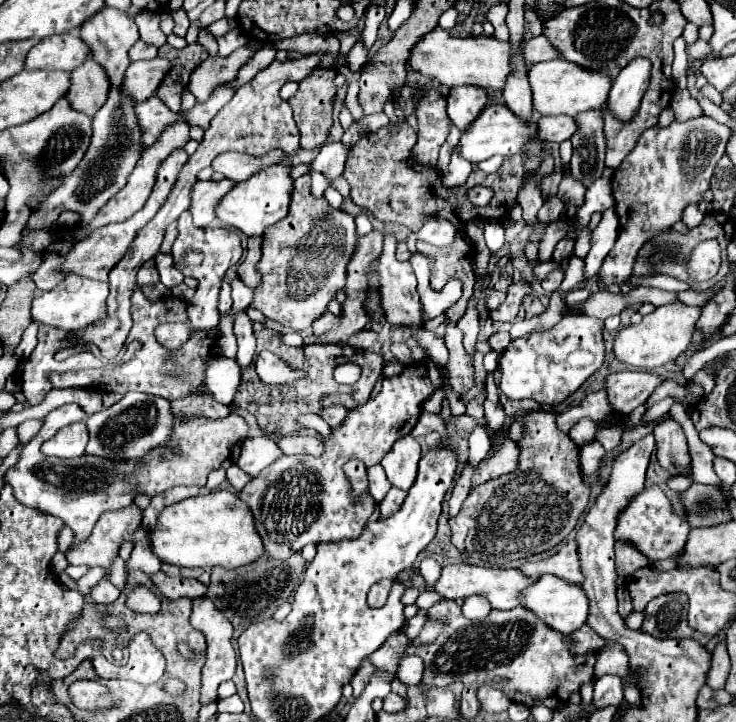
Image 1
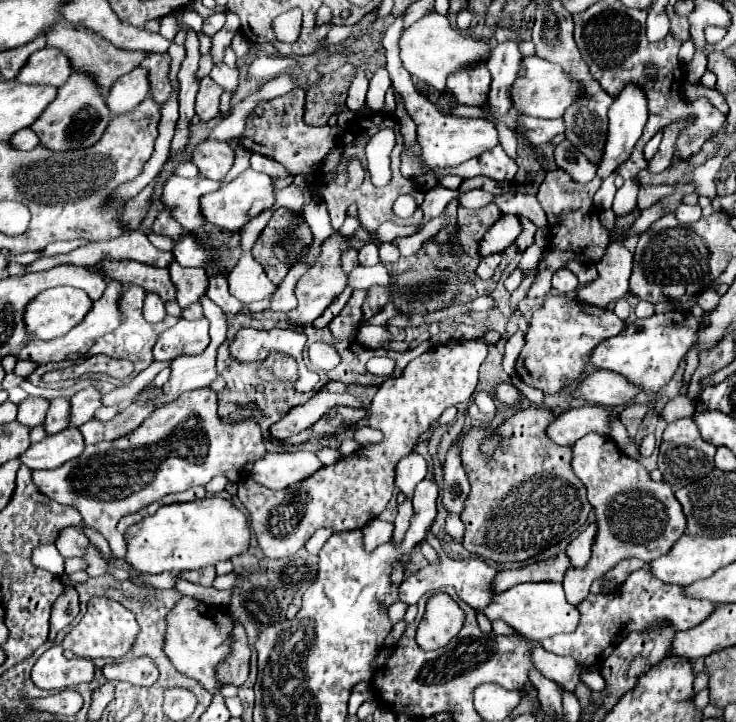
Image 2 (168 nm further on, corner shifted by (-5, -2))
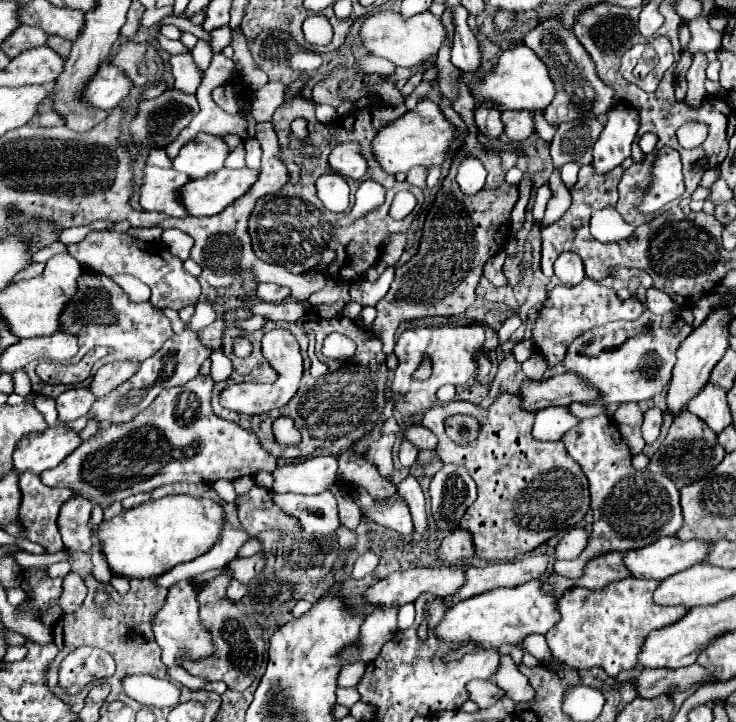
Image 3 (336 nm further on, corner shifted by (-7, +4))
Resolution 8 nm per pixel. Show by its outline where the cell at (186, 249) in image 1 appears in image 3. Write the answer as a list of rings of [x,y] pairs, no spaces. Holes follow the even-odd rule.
[[[186,325],[182,333],[174,333],[168,341],[164,341],[164,345],[152,357],[148,357],[148,361],[142,363],[142,367],[138,369],[138,373],[134,373],[128,381],[124,381],[122,385],[118,385],[108,395],[100,397],[96,401],[96,405],[92,405],[90,415],[94,419],[98,419],[102,425],[130,421],[140,411],[144,411],[164,389],[176,387],[176,385],[184,385],[186,381],[190,381],[192,377],[196,377],[198,369],[200,369],[200,363],[204,359],[208,359],[210,353],[212,351],[206,349],[206,345],[202,345],[198,333],[192,331]]]

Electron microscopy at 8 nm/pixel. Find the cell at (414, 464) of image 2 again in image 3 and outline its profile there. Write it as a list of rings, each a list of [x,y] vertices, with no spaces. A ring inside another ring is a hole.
[[[404,439],[401,443],[400,449],[399,457],[401,463],[403,465],[412,465],[418,456],[418,450],[413,443],[408,439]]]

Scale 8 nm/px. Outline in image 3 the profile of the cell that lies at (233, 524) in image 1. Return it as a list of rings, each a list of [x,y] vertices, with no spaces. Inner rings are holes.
[[[172,495],[172,497],[162,497],[158,501],[148,501],[144,505],[138,505],[134,509],[122,511],[108,523],[100,523],[98,527],[98,539],[102,543],[106,561],[110,569],[118,575],[124,575],[126,579],[150,579],[156,575],[166,573],[178,563],[192,561],[204,553],[208,553],[222,537],[222,527],[226,523],[226,511],[220,503],[204,497],[190,497],[190,495]]]

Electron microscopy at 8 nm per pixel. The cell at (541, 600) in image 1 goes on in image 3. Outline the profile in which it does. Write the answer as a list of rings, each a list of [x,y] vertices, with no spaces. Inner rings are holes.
[[[528,581],[524,585],[508,587],[508,589],[492,589],[490,593],[482,593],[470,599],[456,603],[436,627],[436,635],[454,647],[464,641],[472,641],[476,645],[498,649],[504,643],[522,641],[530,633],[546,635],[560,621],[558,599],[554,591],[544,591],[544,581]]]

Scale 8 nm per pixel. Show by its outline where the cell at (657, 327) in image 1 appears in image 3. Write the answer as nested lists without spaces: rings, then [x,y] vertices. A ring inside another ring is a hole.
[[[644,311],[634,321],[614,321],[580,335],[564,357],[564,367],[582,375],[590,385],[602,391],[604,405],[620,405],[628,401],[644,401],[662,393],[670,383],[672,367],[676,363],[676,349],[692,333],[692,325],[684,323],[674,313],[654,315]]]

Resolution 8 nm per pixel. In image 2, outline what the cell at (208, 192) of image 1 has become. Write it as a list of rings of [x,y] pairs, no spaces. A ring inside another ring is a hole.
[[[172,175],[164,183],[160,201],[164,209],[170,211],[172,219],[176,219],[186,231],[196,231],[204,225],[202,213],[198,211],[200,197],[216,189],[218,189],[218,183],[210,179],[202,179],[202,177],[184,179],[184,177]]]

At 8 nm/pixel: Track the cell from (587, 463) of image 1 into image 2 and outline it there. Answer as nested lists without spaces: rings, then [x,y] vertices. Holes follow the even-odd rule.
[[[588,433],[572,445],[572,469],[588,489],[588,501],[596,513],[596,537],[592,557],[586,567],[568,567],[564,573],[566,599],[576,605],[590,593],[594,579],[610,571],[618,561],[638,557],[650,561],[662,557],[684,535],[686,519],[674,491],[664,481],[652,481],[648,471],[628,455],[624,455],[614,439]]]

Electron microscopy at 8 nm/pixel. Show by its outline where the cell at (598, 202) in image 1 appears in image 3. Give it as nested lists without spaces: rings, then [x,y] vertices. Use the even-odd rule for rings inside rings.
[[[618,103],[608,111],[604,129],[594,145],[594,171],[612,171],[626,157],[630,157],[630,147],[640,129],[640,117],[634,105]]]

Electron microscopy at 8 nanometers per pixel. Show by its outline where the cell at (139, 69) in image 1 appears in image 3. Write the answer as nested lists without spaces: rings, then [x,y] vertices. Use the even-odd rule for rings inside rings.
[[[104,63],[86,85],[84,99],[98,109],[112,111],[128,97],[130,89],[132,81],[128,79],[128,75],[122,69],[116,69],[112,63]]]

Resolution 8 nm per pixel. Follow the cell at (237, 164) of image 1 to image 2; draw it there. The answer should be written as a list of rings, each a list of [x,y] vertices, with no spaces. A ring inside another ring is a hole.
[[[204,139],[192,151],[192,163],[206,179],[222,181],[234,163],[234,151],[228,143],[216,139]]]

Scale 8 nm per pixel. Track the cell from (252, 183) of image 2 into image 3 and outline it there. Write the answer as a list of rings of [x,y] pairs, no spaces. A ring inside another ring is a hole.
[[[220,169],[204,179],[192,179],[180,189],[182,203],[194,217],[210,217],[222,213],[238,197],[248,193],[256,183],[256,169]]]

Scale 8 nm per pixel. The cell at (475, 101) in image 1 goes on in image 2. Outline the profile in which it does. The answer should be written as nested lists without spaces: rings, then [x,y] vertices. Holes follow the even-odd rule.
[[[486,61],[470,69],[450,73],[448,91],[462,105],[484,105],[488,89],[490,89],[490,71],[486,67]]]

